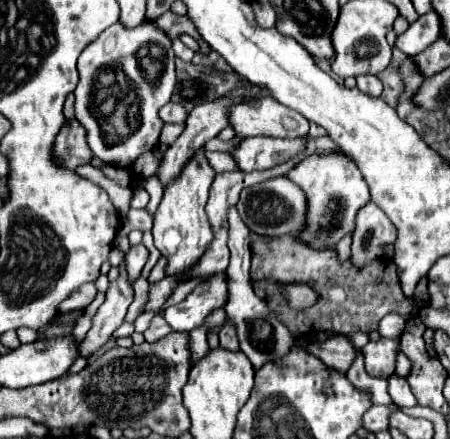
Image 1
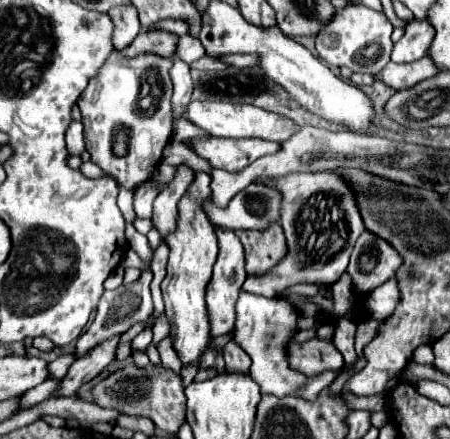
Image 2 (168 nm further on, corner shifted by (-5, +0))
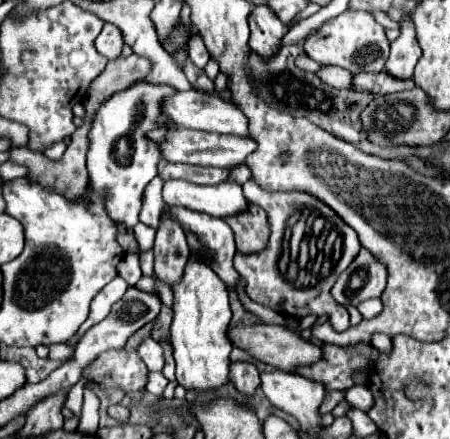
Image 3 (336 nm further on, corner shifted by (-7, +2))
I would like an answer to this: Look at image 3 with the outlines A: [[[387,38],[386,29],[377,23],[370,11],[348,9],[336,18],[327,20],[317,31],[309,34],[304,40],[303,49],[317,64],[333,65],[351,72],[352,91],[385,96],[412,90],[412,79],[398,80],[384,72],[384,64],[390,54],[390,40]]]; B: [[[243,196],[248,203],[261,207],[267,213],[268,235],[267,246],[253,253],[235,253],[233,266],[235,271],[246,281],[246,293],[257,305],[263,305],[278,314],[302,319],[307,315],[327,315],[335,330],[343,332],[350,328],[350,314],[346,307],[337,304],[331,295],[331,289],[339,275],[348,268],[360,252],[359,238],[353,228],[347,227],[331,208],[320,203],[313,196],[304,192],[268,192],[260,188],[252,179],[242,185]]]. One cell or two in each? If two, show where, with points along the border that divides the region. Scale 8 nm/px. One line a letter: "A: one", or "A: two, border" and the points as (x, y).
A: two, border (383, 71), (358, 71), (352, 75)
B: one

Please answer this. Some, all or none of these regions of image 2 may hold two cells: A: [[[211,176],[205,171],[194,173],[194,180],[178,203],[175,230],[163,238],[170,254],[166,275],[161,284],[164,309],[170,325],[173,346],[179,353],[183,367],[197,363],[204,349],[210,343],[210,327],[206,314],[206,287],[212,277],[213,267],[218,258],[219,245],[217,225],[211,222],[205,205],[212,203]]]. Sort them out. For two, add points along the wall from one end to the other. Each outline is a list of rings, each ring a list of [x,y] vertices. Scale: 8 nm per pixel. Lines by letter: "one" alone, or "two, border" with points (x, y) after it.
A: one

